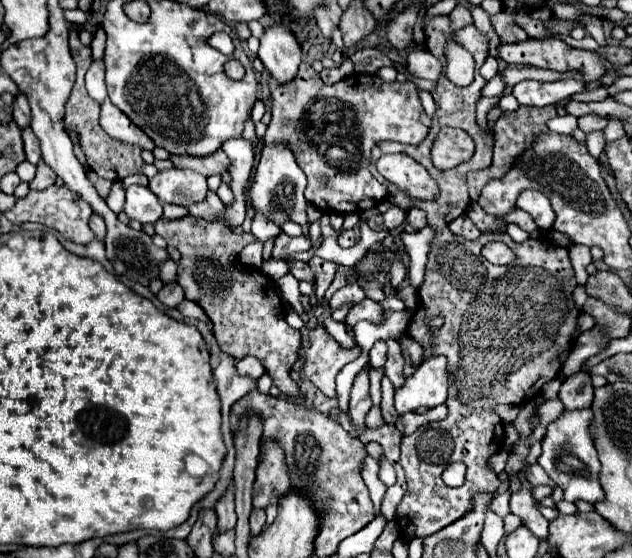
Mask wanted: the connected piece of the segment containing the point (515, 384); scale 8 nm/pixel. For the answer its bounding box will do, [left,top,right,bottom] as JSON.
[373,16,583,542]

